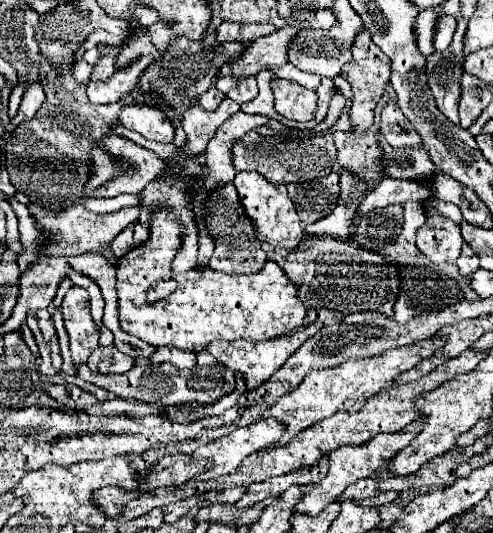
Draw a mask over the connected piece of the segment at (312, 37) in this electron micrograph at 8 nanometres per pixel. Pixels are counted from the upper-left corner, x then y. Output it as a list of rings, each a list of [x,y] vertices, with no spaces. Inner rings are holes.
[[[359,21],[357,25],[337,25],[337,29],[331,31],[317,31],[317,29],[301,29],[295,39],[289,43],[289,63],[293,63],[297,69],[307,71],[307,73],[315,73],[321,77],[329,77],[333,79],[335,75],[341,73],[341,67],[345,63],[351,61],[351,45],[353,45],[353,35],[359,33],[363,29],[363,21]]]

